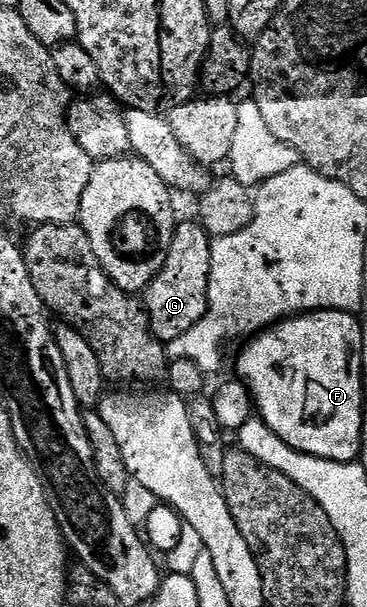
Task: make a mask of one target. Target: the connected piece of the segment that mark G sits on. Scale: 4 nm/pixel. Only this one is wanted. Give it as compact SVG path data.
M195 219L177 223L170 242L170 254L162 270L142 293L142 303L148 313L152 335L161 342L182 338L199 322L208 309L208 279L210 278L210 250L213 237Z

